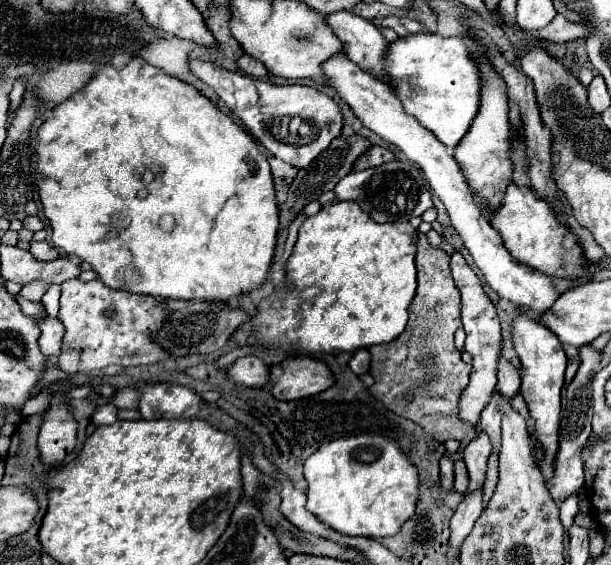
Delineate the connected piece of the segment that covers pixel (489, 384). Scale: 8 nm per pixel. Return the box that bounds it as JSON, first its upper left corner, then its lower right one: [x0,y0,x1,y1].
[451,251,501,425]

